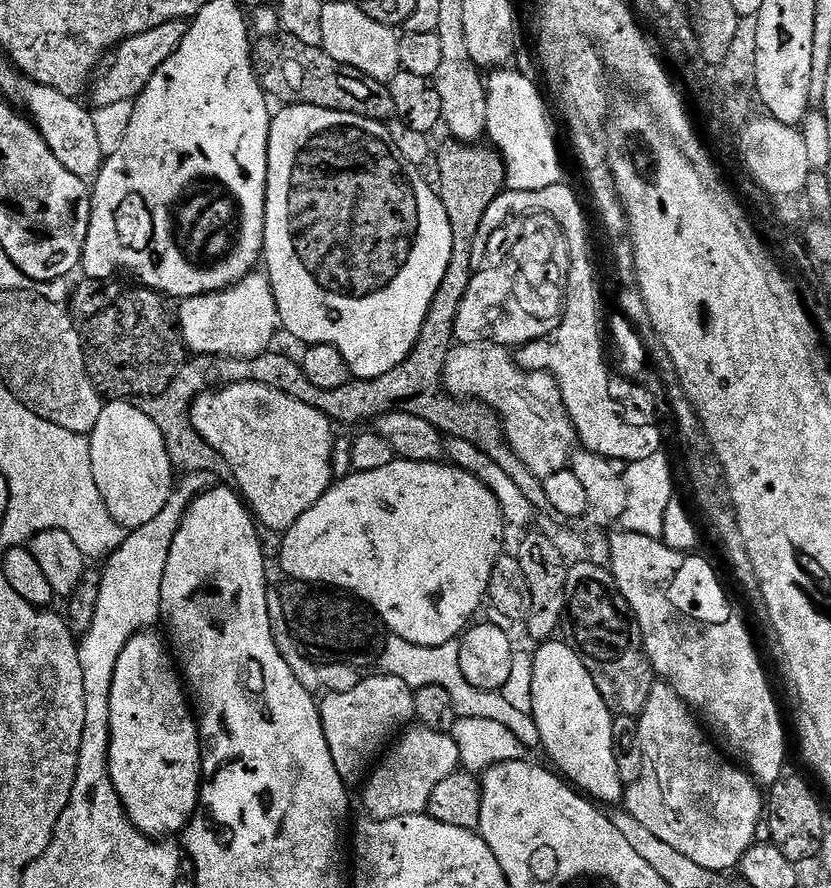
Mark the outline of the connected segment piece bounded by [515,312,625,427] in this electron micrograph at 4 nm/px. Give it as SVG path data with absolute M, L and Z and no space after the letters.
M572 312L568 320L560 319L560 325L549 336L523 345L515 355L516 362L521 368L525 368L528 372L549 372L556 379L574 427L580 424L580 420L584 420L584 424L596 424L596 412L600 412L600 408L620 408L625 404L619 390L612 385L612 376L608 373L607 362L604 361L602 333L602 324L584 324L584 312Z

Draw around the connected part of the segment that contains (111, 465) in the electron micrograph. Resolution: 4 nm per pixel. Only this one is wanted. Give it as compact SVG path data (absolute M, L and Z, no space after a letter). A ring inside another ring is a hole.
M110 401L99 410L100 417L95 417L88 441L90 458L94 466L94 480L98 482L98 490L112 517L126 530L141 528L146 526L146 522L154 522L154 518L162 514L166 502L172 497L174 467L168 457L163 432L137 405L126 401Z

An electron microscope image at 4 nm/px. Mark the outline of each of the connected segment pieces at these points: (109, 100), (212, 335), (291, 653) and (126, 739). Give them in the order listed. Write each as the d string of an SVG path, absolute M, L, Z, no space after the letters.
M174 20L152 28L144 34L130 37L121 43L111 55L113 58L108 68L103 70L100 78L98 76L95 79L94 90L96 88L97 92L100 93L99 107L111 106L116 102L126 100L133 101L143 93L150 78L154 76L154 72L166 62L166 58L181 44L190 28L191 25L187 21Z
M264 270L253 271L247 278L220 292L188 297L183 315L190 344L212 358L227 358L233 352L242 352L242 358L247 360L258 358L271 349L281 325L272 283Z
M279 566L268 567L266 580L276 645L290 670L309 692L354 690L354 686L362 686L366 678L377 675L378 617L374 606L370 606L360 592L332 583L310 588L308 584L296 582L294 576Z
M139 636L127 643L118 656L118 666L114 670L110 694L110 728L106 732L108 773L130 822L143 836L176 838L192 823L200 807L204 746L194 712L192 716L193 705L189 693L173 653L169 649L168 653L163 647L162 639L146 637Z

